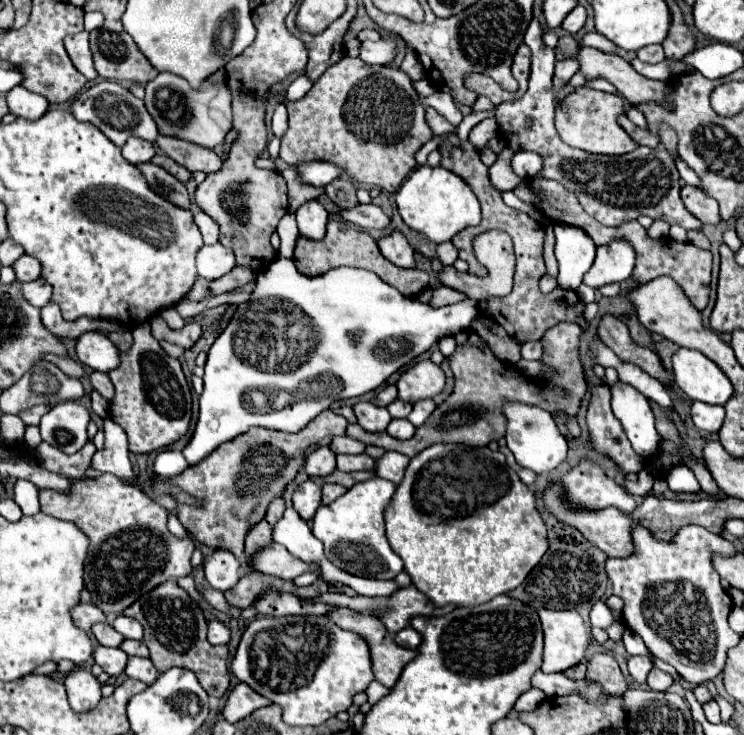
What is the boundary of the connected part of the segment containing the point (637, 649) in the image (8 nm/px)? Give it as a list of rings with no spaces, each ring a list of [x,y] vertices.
[[[626,628],[624,636],[622,636],[622,642],[624,642],[624,648],[628,654],[644,654],[644,656],[650,656],[650,650],[644,646],[642,638],[638,634],[634,634],[632,630]]]

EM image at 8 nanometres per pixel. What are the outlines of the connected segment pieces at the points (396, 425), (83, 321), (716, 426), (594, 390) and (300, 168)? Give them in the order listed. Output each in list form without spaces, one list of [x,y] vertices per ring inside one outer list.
[[[392,420],[392,422],[388,424],[388,428],[386,428],[386,432],[388,432],[390,436],[398,438],[398,440],[408,440],[408,438],[412,438],[414,430],[416,430],[416,428],[414,428],[408,420]]]
[[[50,302],[42,308],[40,312],[40,318],[42,318],[42,324],[44,328],[48,328],[48,332],[52,332],[54,336],[58,336],[60,340],[64,338],[78,338],[80,334],[84,332],[90,332],[90,330],[96,330],[96,328],[102,328],[102,330],[108,330],[108,332],[114,332],[114,330],[124,330],[122,326],[118,326],[116,322],[104,322],[104,320],[90,320],[90,318],[80,318],[80,320],[74,320],[74,322],[66,322],[62,318],[62,312],[58,308],[58,304]]]
[[[692,402],[690,414],[692,414],[692,422],[696,424],[696,428],[700,428],[708,434],[718,432],[724,422],[724,408],[722,406],[708,406],[704,402]]]
[[[606,384],[590,386],[586,420],[594,448],[598,452],[608,454],[624,472],[640,472],[644,468],[644,460],[632,450],[620,420],[612,414],[610,388]]]
[[[318,160],[296,164],[296,172],[300,180],[310,186],[326,186],[344,174],[340,166],[330,164],[330,162],[318,162]]]

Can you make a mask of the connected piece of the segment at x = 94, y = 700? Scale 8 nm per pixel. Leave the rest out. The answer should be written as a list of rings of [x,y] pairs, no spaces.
[[[76,666],[64,680],[70,706],[76,712],[88,712],[100,702],[100,682],[96,676],[82,666]]]

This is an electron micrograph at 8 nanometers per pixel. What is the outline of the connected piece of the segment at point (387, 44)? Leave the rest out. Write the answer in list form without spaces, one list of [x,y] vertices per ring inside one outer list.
[[[382,38],[378,42],[364,42],[360,46],[360,58],[366,64],[390,64],[396,56],[398,44],[390,38]]]

